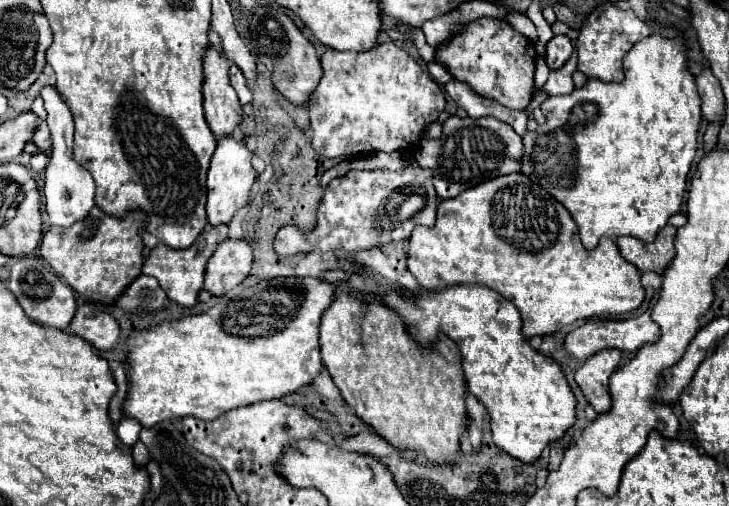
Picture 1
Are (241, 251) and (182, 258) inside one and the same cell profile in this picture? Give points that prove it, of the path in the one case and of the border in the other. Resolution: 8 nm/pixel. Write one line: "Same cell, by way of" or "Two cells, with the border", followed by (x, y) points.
Two cells, with the border (203, 288), (208, 259), (210, 259), (210, 257), (214, 254), (216, 247), (218, 247), (218, 245), (220, 245), (222, 241), (225, 241), (227, 239)

